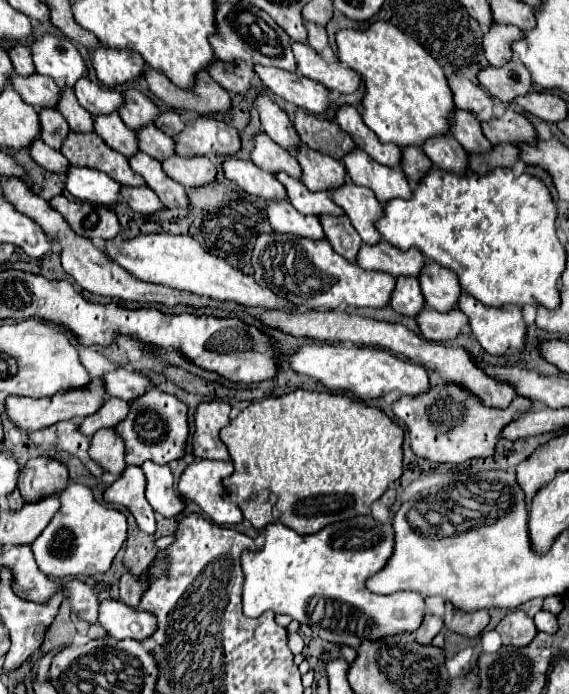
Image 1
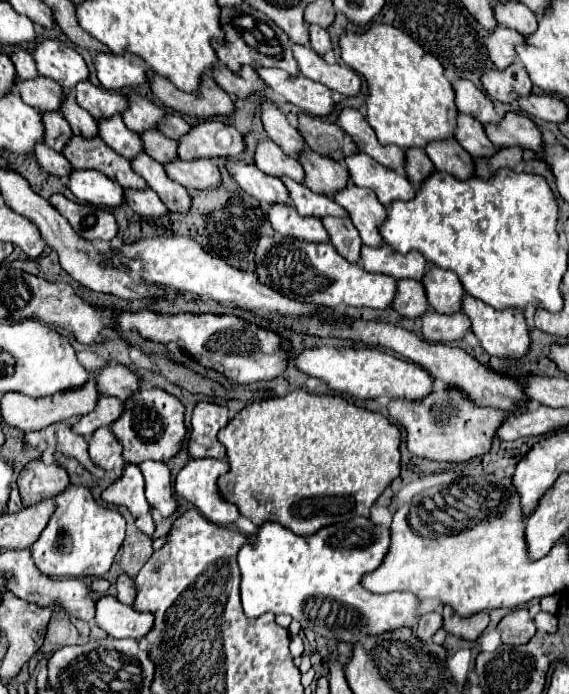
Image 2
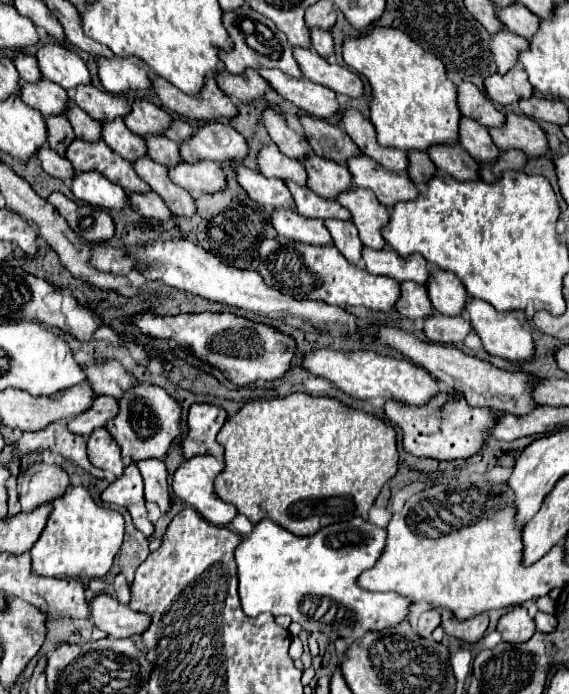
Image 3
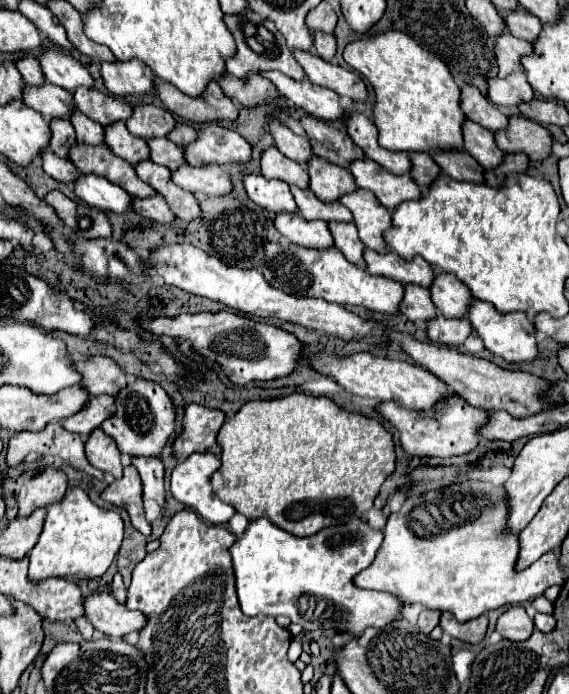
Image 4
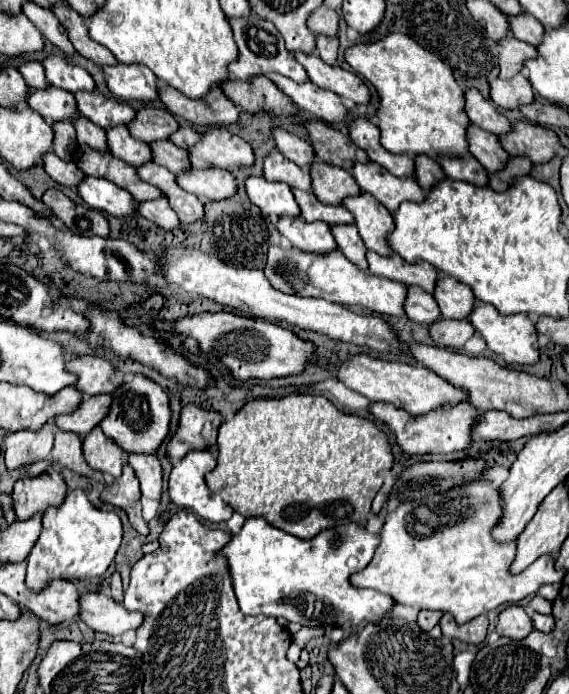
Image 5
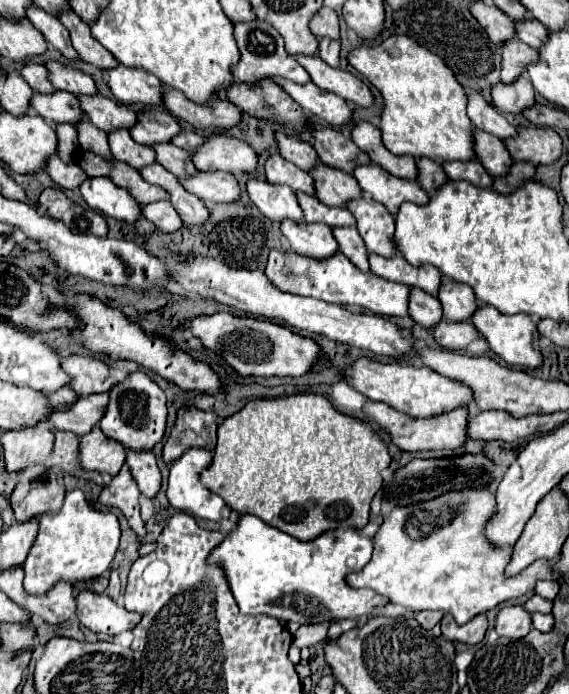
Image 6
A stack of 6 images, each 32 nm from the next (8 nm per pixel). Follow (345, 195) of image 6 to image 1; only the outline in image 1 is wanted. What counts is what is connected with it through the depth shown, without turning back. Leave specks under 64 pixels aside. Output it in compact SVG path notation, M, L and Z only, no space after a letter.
M300 144L300 148L296 150L296 160L302 168L300 180L312 192L330 190L330 188L336 188L346 182L344 180L346 168L340 160L324 156L324 154L308 148L306 144Z

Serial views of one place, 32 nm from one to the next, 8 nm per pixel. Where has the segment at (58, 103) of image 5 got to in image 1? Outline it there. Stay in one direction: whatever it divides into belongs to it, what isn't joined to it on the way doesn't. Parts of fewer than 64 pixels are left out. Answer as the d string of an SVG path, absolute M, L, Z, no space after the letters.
M36 72L32 76L10 74L10 84L22 96L22 100L34 108L54 108L60 98L60 88L56 82Z

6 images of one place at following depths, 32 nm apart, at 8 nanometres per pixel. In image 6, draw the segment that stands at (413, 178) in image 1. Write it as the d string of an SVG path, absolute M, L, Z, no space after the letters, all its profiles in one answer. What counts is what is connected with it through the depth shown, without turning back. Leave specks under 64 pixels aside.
M418 160L418 178L416 180L428 194L432 194L436 188L440 188L448 180L448 176L438 162Z

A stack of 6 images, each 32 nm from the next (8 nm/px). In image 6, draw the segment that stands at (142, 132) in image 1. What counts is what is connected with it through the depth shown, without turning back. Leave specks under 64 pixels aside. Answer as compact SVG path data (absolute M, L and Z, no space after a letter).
M154 144L152 146L154 152L156 152L156 162L162 164L166 170L170 170L172 174L176 174L178 178L182 176L192 176L196 172L194 164L192 164L192 158L188 152L176 148L174 144Z

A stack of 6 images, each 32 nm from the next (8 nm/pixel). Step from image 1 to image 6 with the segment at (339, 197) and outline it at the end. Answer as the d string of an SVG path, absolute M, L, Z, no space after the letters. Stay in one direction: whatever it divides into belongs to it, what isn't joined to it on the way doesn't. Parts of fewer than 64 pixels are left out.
M364 194L358 200L350 200L346 204L346 208L354 214L358 232L364 238L368 252L380 254L384 258L398 254L398 250L392 244L394 216L384 206L380 206L380 202L372 200L372 196Z

